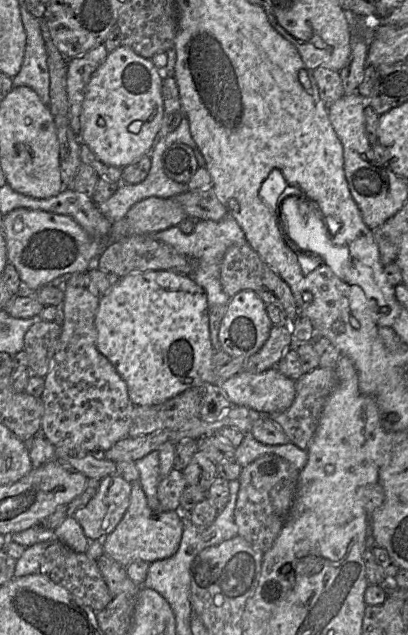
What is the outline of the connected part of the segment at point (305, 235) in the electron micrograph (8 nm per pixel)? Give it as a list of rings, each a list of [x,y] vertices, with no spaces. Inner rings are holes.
[[[287,196],[281,204],[280,220],[291,242],[302,252],[319,256],[336,276],[341,277],[343,269],[349,262],[349,250],[346,246],[337,246],[331,242],[331,237],[328,235],[320,216],[309,206],[305,197]]]

